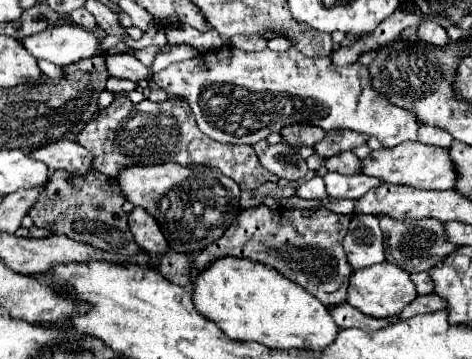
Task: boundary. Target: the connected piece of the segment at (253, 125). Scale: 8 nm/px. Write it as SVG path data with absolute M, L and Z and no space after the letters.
M223 46L219 50L201 52L191 60L183 60L171 64L169 68L161 70L153 76L155 86L163 88L169 96L181 96L193 108L195 120L199 130L225 144L247 144L253 146L259 140L265 140L271 132L279 132L287 124L313 124L329 130L355 130L365 136L377 138L385 148L393 148L401 142L415 142L417 140L417 122L415 116L403 108L389 104L385 98L371 88L369 72L361 64L351 66L335 66L329 58L309 58L303 56L297 48L289 48L287 52L245 52L235 46Z

